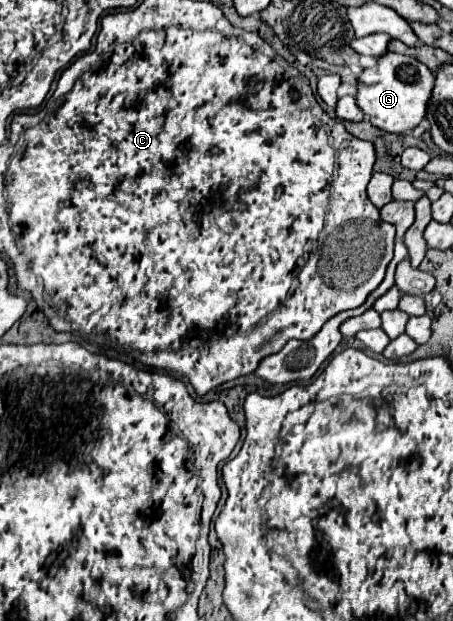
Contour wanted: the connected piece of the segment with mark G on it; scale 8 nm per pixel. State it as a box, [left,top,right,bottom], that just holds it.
[356,52,434,134]

